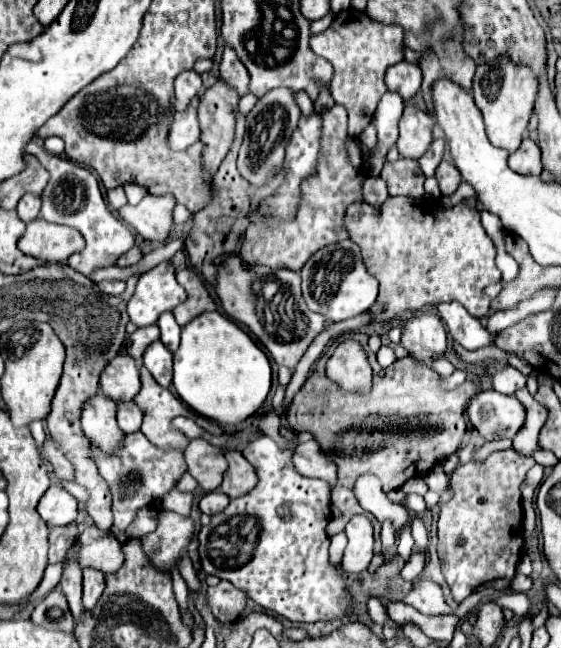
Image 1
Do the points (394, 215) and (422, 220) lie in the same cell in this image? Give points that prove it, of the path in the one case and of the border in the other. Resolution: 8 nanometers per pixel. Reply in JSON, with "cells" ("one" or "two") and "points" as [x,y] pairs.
{"cells":"one","points":[[409,216]]}

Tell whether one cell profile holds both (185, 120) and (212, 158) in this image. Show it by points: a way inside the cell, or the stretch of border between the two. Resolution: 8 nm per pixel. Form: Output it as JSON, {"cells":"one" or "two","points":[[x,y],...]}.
{"cells":"two","points":[[199,142],[202,134],[201,123],[199,122],[198,117],[200,94]]}

